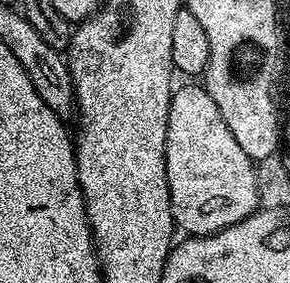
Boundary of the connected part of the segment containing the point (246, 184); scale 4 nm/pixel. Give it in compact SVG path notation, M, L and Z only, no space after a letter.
M183 83L174 90L167 120L167 178L171 214L176 230L204 237L241 223L260 208L257 165L241 151L237 139L225 127L217 103L199 83Z

